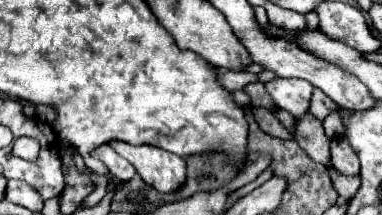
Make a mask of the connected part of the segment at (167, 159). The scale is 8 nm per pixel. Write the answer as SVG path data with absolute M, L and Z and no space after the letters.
M111 142L111 148L135 166L145 184L163 194L177 192L183 180L187 180L185 160L171 152L165 152L163 148L131 146L127 142Z

